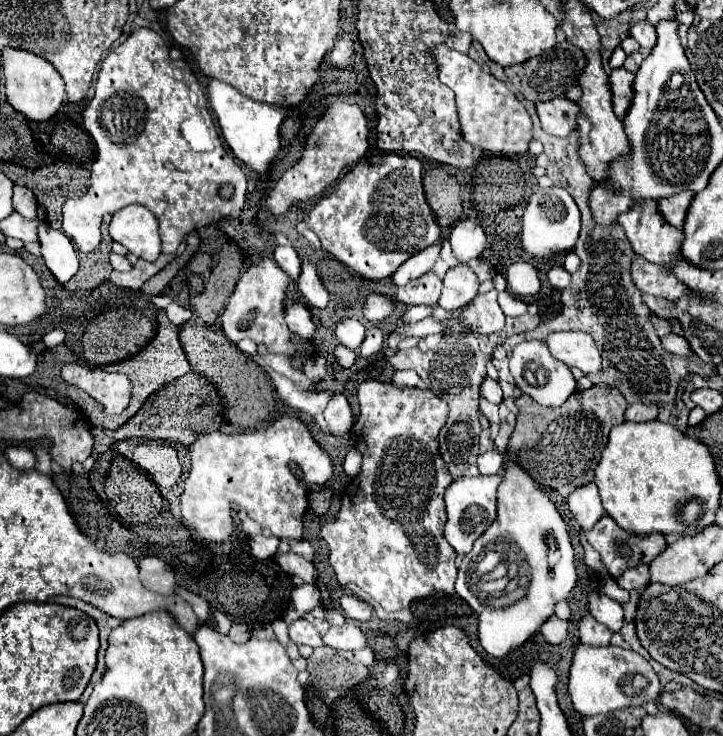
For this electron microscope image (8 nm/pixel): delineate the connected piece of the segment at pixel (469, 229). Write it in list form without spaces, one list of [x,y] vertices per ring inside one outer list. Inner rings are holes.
[[[459,221],[449,233],[449,243],[453,247],[453,255],[457,257],[457,261],[467,263],[469,259],[479,257],[485,251],[487,237],[481,225],[473,221]]]

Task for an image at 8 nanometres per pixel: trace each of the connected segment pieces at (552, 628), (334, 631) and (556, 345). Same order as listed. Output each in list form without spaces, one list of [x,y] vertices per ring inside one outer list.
[[[551,617],[547,623],[541,627],[541,635],[545,637],[547,643],[559,645],[567,639],[567,621],[561,621],[559,617]]]
[[[347,621],[341,627],[329,627],[329,631],[323,635],[325,645],[341,651],[355,651],[367,646],[367,636],[355,623]]]
[[[559,331],[551,333],[547,339],[549,351],[569,367],[577,367],[583,373],[597,373],[601,369],[601,353],[591,339],[591,335],[583,331]]]

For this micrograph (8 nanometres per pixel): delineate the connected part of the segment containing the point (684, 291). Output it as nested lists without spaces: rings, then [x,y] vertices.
[[[641,255],[633,257],[631,263],[631,277],[635,287],[641,293],[649,293],[655,297],[663,297],[671,303],[679,301],[681,297],[691,295],[693,291],[679,283],[679,279],[673,275],[673,267],[671,265],[655,265],[651,261],[645,261]]]

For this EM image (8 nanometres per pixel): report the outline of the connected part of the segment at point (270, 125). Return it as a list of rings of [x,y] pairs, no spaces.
[[[219,79],[209,81],[207,93],[209,93],[211,109],[215,111],[215,115],[219,119],[225,143],[231,147],[231,151],[235,153],[237,159],[241,159],[247,167],[251,167],[259,175],[265,175],[269,171],[273,159],[277,157],[279,127],[281,127],[281,123],[283,123],[283,119],[287,115],[287,109],[271,105],[271,103],[253,101],[253,99],[245,97],[243,93],[239,93],[229,83],[219,81]]]

